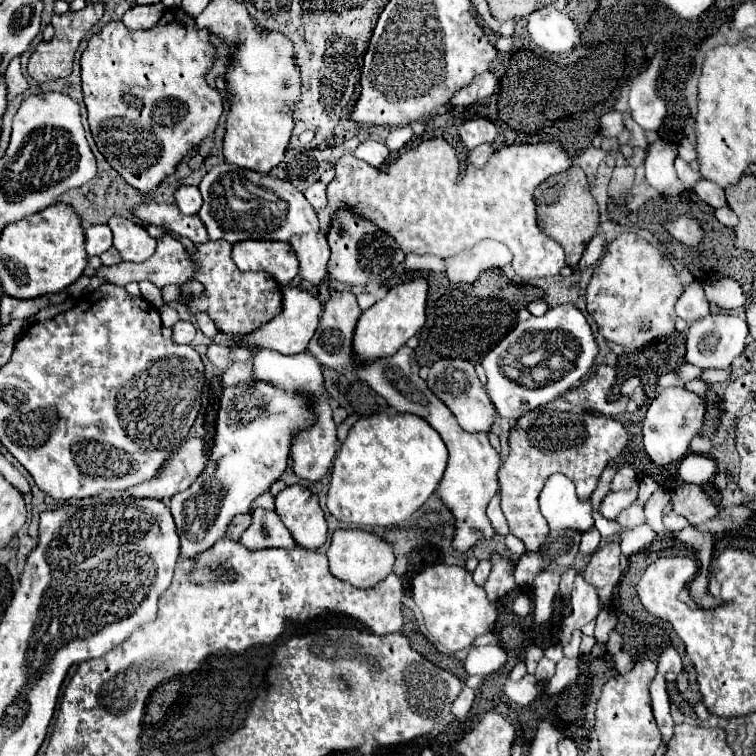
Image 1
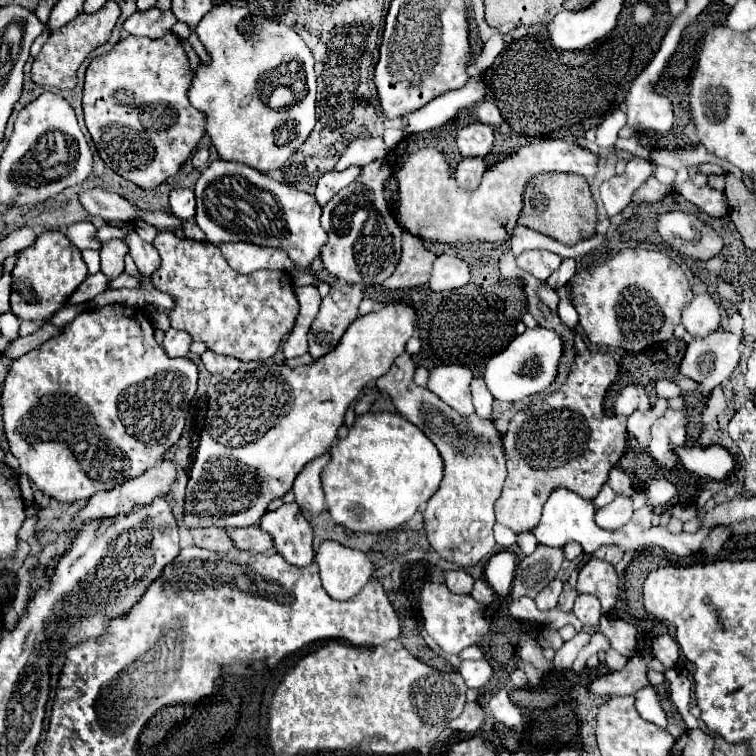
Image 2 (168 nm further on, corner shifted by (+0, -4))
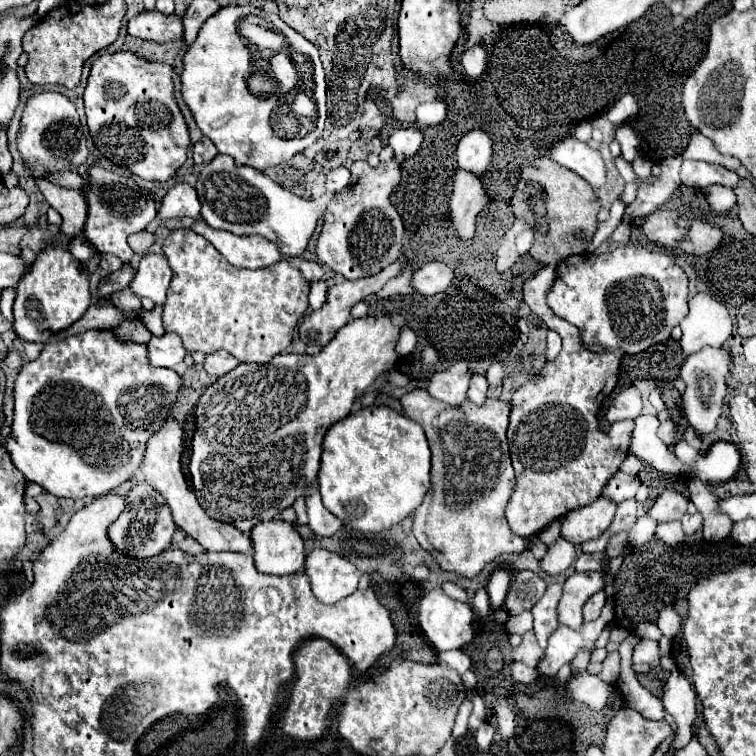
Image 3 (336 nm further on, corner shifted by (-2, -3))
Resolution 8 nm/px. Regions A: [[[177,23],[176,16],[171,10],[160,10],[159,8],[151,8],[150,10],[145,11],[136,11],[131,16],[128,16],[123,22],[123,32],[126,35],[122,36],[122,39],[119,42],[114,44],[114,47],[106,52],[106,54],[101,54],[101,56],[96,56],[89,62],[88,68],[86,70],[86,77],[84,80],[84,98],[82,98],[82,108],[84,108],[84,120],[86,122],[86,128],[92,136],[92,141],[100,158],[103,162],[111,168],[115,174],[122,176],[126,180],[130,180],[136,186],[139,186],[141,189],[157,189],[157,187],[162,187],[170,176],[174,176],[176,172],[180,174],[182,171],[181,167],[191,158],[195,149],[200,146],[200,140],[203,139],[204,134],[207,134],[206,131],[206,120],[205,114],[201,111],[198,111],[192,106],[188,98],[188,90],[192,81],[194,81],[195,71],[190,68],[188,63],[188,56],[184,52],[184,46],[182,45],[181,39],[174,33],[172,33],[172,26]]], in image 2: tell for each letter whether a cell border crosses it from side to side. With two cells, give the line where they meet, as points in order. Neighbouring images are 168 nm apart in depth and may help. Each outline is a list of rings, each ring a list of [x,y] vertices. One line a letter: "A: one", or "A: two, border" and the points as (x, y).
A: two, border (170, 32), (155, 38), (131, 34), (126, 35)

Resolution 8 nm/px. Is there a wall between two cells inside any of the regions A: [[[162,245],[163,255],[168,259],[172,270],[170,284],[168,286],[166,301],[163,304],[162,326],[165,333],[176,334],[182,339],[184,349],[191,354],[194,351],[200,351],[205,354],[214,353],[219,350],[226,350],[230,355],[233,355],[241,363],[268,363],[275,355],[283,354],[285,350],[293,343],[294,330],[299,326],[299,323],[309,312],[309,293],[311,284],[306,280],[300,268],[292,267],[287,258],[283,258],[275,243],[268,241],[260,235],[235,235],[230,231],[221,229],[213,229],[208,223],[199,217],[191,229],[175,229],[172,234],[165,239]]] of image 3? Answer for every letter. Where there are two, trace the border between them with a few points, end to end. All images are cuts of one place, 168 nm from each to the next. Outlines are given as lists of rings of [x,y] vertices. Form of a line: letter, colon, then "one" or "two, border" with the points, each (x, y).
A: two, border (191, 229), (207, 238), (228, 261), (238, 267), (252, 269), (264, 267), (282, 258)

